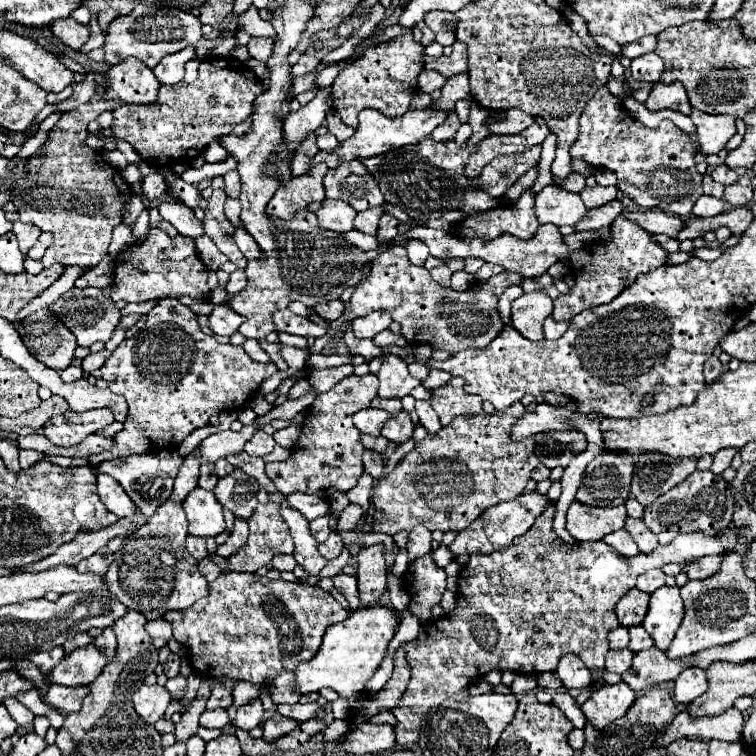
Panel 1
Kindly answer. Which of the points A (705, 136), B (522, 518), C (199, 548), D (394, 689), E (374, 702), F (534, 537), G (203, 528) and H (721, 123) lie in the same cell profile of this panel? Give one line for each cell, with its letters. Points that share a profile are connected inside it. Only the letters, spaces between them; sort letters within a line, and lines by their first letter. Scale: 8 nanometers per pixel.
A H
B
C
D E
F
G

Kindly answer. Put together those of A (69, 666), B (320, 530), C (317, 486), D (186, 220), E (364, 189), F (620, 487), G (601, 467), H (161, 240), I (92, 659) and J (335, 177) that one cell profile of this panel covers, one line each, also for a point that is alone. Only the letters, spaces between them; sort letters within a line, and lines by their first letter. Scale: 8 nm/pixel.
A I
B
C
D
E J
F G
H

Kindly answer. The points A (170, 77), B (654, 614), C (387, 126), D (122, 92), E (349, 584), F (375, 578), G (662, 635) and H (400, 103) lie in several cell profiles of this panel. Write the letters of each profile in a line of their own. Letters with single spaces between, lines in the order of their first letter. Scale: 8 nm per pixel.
A
B G
C
D
E
F
H

